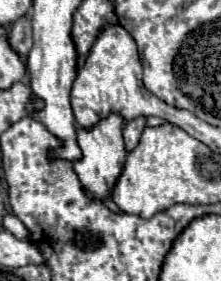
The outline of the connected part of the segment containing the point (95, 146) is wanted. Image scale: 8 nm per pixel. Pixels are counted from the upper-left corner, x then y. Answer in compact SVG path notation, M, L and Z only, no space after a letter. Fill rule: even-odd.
M110 113L106 119L100 119L90 129L78 127L78 145L82 149L82 159L74 161L74 171L78 173L82 185L94 193L94 197L108 197L118 175L122 173L122 165L126 159L122 129L124 129L124 119L118 113Z

